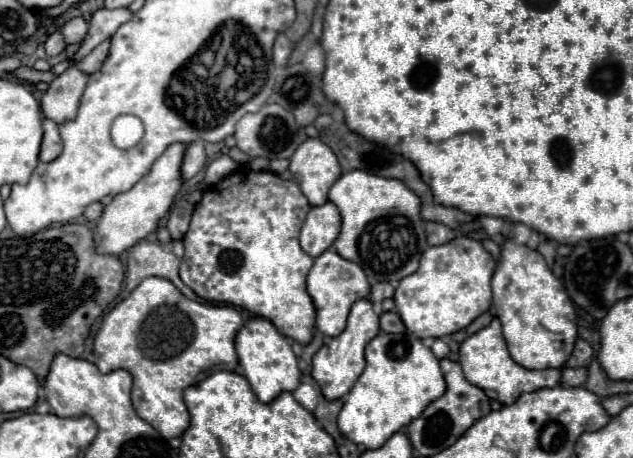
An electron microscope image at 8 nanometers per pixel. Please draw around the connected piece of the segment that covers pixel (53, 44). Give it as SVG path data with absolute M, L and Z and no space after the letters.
M55 31L55 33L51 33L49 37L47 37L47 41L45 41L45 51L47 51L47 55L59 55L63 49L65 49L65 39L63 39L63 33L61 31Z

